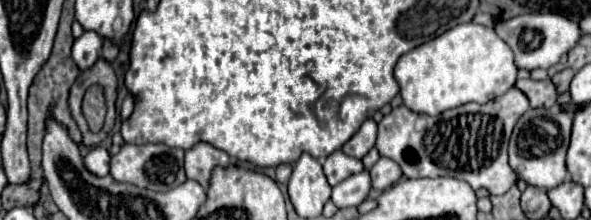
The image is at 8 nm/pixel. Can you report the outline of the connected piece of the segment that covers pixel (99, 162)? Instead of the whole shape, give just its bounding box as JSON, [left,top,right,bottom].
[84,147,110,177]

